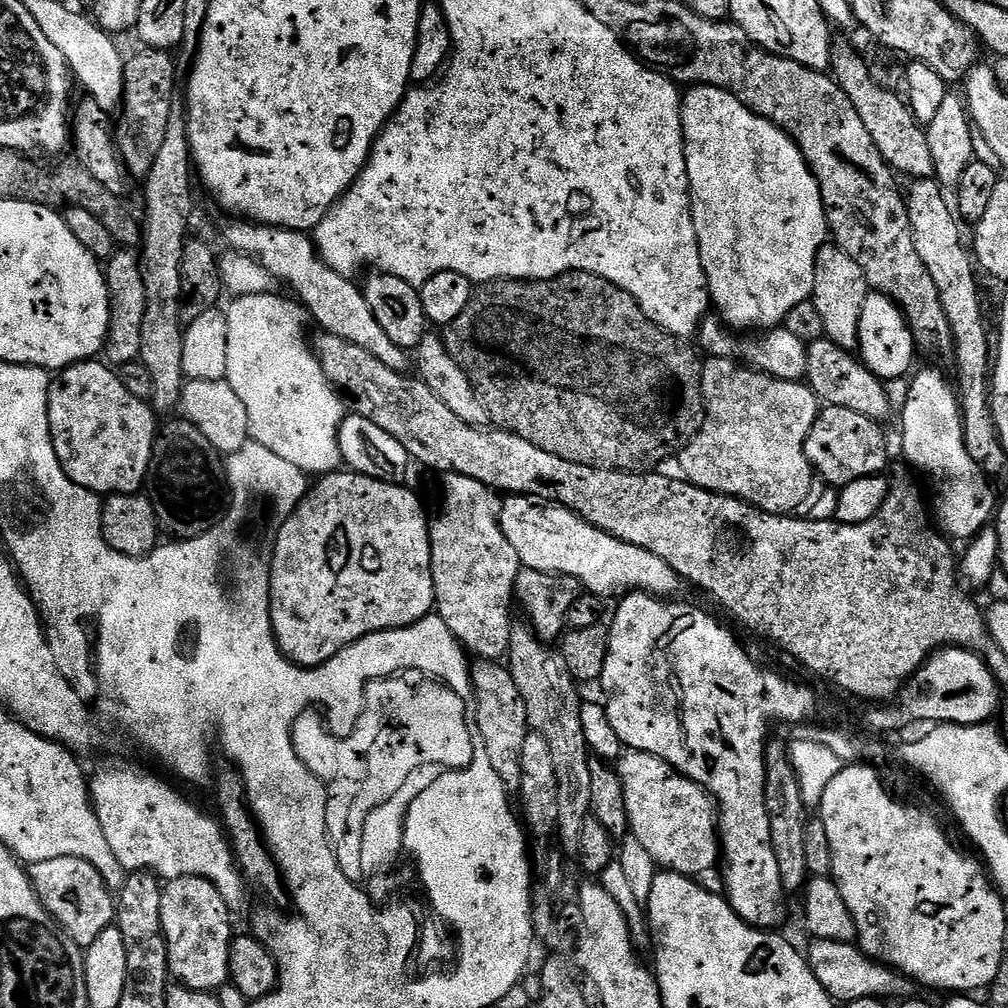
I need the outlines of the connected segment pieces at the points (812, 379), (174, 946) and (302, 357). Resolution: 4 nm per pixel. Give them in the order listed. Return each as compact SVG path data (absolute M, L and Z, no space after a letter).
M815 340L813 344L807 345L807 349L804 374L817 401L834 408L849 408L877 422L883 421L883 416L888 412L885 381L878 379L849 349L840 348L833 340Z
M183 876L167 881L161 887L162 906L160 918L164 927L164 941L168 951L168 974L177 985L190 990L216 992L229 983L228 962L230 960L230 942L234 935L232 923L234 917L228 911L226 902L222 902L222 894L206 878Z
M271 292L239 296L225 307L226 379L234 394L242 398L242 406L246 406L249 437L266 446L266 450L274 450L278 458L298 466L298 470L319 478L341 467L340 423L346 415L346 404L326 378L309 337L304 337L304 326L310 318L303 305L276 295Z

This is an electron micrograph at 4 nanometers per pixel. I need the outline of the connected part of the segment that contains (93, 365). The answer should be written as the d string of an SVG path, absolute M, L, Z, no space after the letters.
M93 358L59 369L48 386L48 417L54 454L75 484L104 498L131 496L145 487L158 416L149 401L134 398L122 386L107 363Z

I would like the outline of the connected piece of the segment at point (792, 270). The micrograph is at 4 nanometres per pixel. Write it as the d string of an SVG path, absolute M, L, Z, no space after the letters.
M692 86L683 93L680 129L684 132L684 157L700 264L708 279L711 303L720 311L719 319L729 329L771 330L783 325L790 310L811 297L816 255L830 236L820 187L800 147L788 133L756 116L738 98L711 86Z

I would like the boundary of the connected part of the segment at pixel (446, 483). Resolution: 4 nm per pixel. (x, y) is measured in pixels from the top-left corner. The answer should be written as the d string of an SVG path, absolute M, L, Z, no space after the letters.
M453 471L443 473L441 480L440 505L436 513L431 513L428 526L436 595L434 612L473 657L496 662L512 642L516 575L522 565L514 546L502 534L489 488L480 480Z

